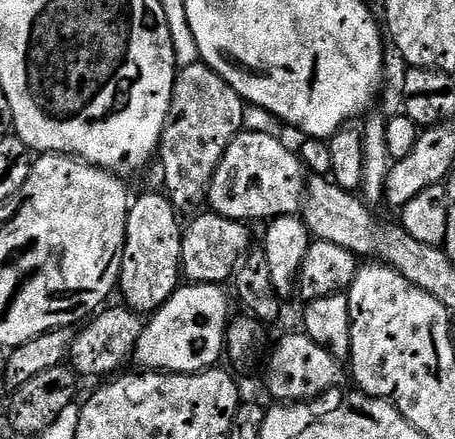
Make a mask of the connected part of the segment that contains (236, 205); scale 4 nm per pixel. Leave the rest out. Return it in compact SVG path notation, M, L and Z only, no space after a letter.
M243 129L226 145L206 190L206 202L213 213L233 222L251 224L257 218L271 220L301 211L308 174L302 171L301 160L279 138Z

